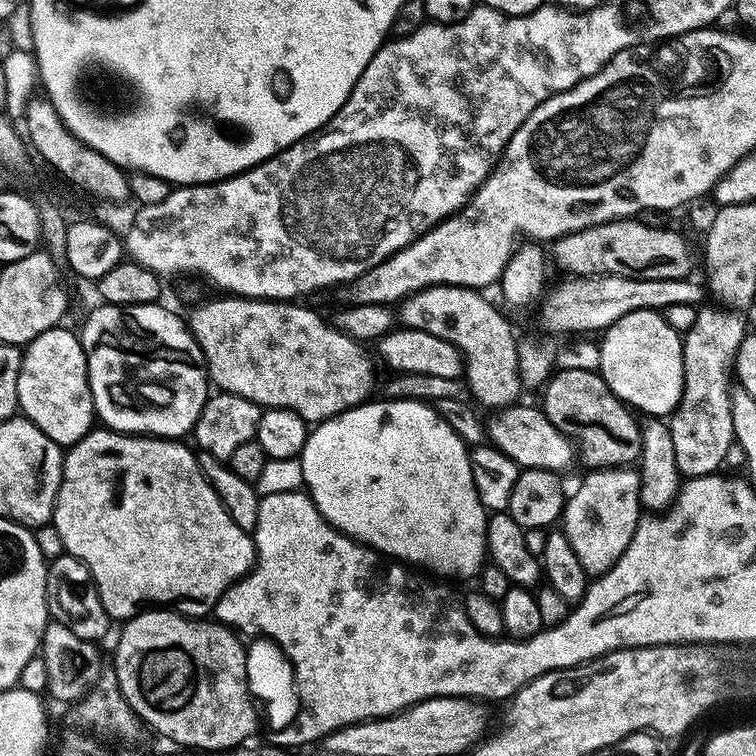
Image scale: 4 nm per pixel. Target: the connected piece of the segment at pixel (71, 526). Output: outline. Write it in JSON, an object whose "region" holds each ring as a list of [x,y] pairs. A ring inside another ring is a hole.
{"region":[[[100,426],[86,433],[77,444],[71,445],[64,452],[64,469],[50,523],[62,537],[65,553],[81,560],[90,570],[96,583],[98,598],[102,598],[102,606],[106,606],[106,614],[113,621],[127,621],[145,606],[174,606],[175,611],[189,618],[207,617],[215,609],[218,598],[222,598],[227,588],[236,584],[243,576],[247,576],[256,563],[255,539],[246,530],[242,530],[242,526],[237,526],[230,514],[226,514],[226,506],[222,506],[218,494],[214,494],[210,482],[198,466],[196,452],[189,448],[176,438],[138,436],[127,432],[113,432]]]}

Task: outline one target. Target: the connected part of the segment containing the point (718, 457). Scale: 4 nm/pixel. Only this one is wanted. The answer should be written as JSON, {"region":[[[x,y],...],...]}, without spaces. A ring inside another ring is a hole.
{"region":[[[701,307],[694,325],[682,338],[684,388],[668,425],[675,465],[687,479],[717,473],[735,443],[731,412],[732,373],[746,325],[738,317],[741,315],[726,308],[722,310]]]}

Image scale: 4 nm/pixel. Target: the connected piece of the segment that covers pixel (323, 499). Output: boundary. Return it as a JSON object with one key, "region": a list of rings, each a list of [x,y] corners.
{"region":[[[375,400],[362,403],[356,408],[347,408],[342,414],[331,416],[329,420],[320,421],[309,431],[308,440],[304,443],[304,449],[301,450],[298,457],[302,462],[304,488],[326,518],[326,522],[330,522],[339,532],[345,532],[359,544],[366,544],[373,548],[381,556],[395,558],[405,565],[427,570],[440,578],[452,578],[448,576],[475,577],[486,563],[488,550],[486,526],[489,513],[482,506],[482,502],[478,498],[478,490],[474,486],[474,474],[470,470],[470,458],[468,457],[470,451],[468,444],[451,428],[450,422],[439,415],[431,403],[423,404],[420,400]]]}

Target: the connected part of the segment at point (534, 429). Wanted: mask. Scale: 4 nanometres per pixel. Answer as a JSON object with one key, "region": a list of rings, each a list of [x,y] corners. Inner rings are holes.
{"region":[[[517,402],[511,406],[504,406],[499,409],[500,416],[496,416],[487,425],[487,435],[491,443],[502,454],[506,454],[521,469],[537,468],[542,471],[552,473],[563,473],[563,468],[568,468],[572,464],[572,452],[574,456],[574,444],[567,436],[546,418],[543,407],[531,408],[525,402]]]}

